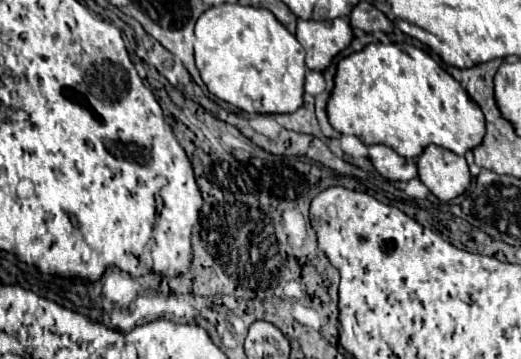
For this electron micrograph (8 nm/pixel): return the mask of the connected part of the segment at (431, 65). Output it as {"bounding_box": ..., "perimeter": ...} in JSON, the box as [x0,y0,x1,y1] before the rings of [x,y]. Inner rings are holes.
{"bounding_box":[327,42,485,158],"perimeter":[[[377,42],[341,58],[327,116],[341,134],[353,134],[367,146],[385,144],[405,158],[417,158],[429,144],[465,156],[485,136],[481,108],[427,52],[411,44]]]}

